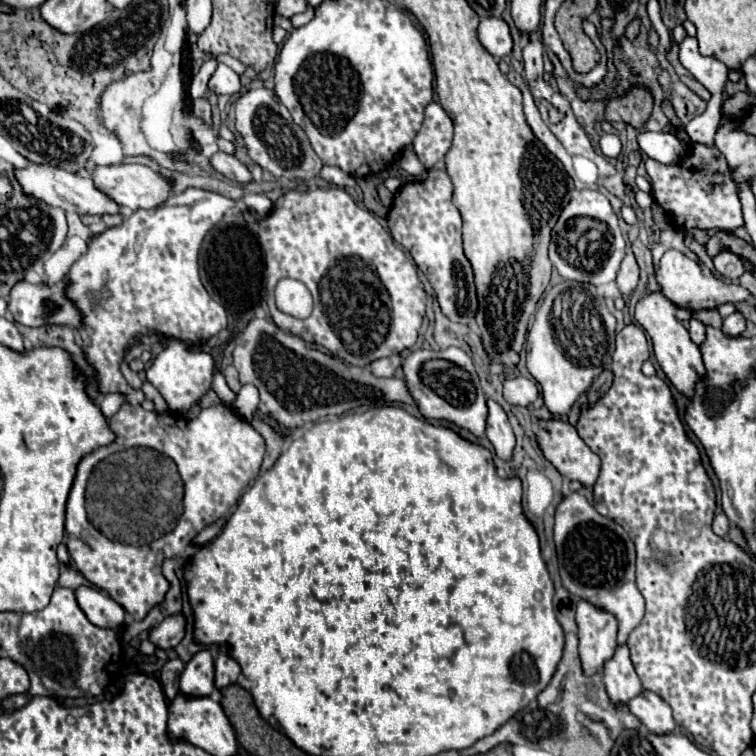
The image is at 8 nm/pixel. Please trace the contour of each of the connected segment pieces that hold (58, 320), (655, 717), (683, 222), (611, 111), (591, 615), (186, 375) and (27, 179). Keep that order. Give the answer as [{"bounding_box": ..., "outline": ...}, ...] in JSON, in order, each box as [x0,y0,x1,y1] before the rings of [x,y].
[{"bounding_box":[8,280,80,328],"outline":[[[66,280],[54,286],[18,282],[8,298],[8,310],[14,322],[24,326],[46,326],[66,324],[72,328],[80,326],[80,312],[66,298]]]},{"bounding_box":[628,690,676,734],"outline":[[[644,690],[628,702],[628,708],[652,734],[668,734],[676,730],[670,706],[654,692]]]},{"bounding_box":[646,144,744,232],"outline":[[[694,144],[692,152],[680,162],[660,164],[646,158],[646,174],[652,182],[654,200],[668,212],[670,222],[676,228],[698,228],[698,230],[726,230],[734,232],[744,226],[742,204],[738,196],[738,186],[732,178],[732,170],[724,160],[724,154],[716,146]]]},{"bounding_box":[604,88,652,128],"outline":[[[632,88],[630,94],[614,98],[606,104],[604,118],[608,122],[626,122],[634,128],[640,128],[652,114],[652,94],[644,88]]]},{"bounding_box":[576,600,618,676],"outline":[[[580,600],[576,610],[576,624],[580,636],[580,660],[584,676],[594,676],[602,672],[604,664],[616,652],[618,622],[612,614]]]},{"bounding_box":[146,338,214,412],"outline":[[[166,338],[166,348],[152,360],[150,368],[146,370],[146,380],[160,390],[166,404],[174,412],[190,410],[210,390],[212,376],[214,376],[212,356],[204,350],[196,350],[194,344],[176,338]]]},{"bounding_box":[14,162,118,214],"outline":[[[30,162],[24,168],[14,168],[14,176],[18,180],[18,184],[22,186],[22,190],[36,198],[42,200],[48,206],[58,206],[66,212],[76,212],[76,214],[118,214],[118,204],[112,202],[108,196],[104,196],[94,184],[88,172],[80,170],[80,172],[64,172],[62,168],[52,168],[52,164],[36,164]]]}]

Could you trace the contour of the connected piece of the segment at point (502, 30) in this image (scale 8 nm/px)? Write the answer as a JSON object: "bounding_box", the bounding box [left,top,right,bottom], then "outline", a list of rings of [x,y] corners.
{"bounding_box":[478,18,512,58],"outline":[[[484,18],[478,26],[478,40],[496,58],[504,58],[512,52],[512,38],[508,24],[502,18]]]}

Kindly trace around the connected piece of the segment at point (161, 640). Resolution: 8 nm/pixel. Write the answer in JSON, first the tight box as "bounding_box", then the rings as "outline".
{"bounding_box":[148,614,184,650],"outline":[[[174,614],[170,618],[166,618],[162,624],[154,626],[148,634],[148,640],[162,650],[170,650],[174,648],[182,638],[184,638],[184,616],[182,614]]]}

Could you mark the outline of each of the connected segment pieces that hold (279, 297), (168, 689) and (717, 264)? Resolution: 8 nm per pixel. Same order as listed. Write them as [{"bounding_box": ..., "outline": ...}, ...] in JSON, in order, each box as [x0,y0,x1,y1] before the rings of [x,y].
[{"bounding_box":[276,278,312,318],"outline":[[[284,278],[276,286],[276,306],[284,314],[306,318],[312,312],[312,294],[298,280]]]},{"bounding_box":[160,658,184,700],"outline":[[[174,658],[174,660],[168,660],[162,668],[162,676],[160,676],[160,682],[162,682],[162,688],[164,688],[164,694],[168,700],[176,698],[178,696],[178,678],[184,670],[184,662],[180,658]]]},{"bounding_box":[713,250,744,280],"outline":[[[728,250],[720,252],[716,258],[713,258],[713,264],[720,276],[730,278],[730,280],[736,280],[736,278],[740,278],[744,274],[744,266],[741,258],[738,258],[732,252],[728,252]]]}]

